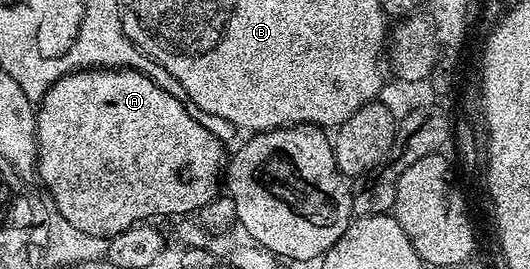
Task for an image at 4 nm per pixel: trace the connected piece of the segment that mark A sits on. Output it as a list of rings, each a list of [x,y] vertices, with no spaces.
[[[79,69],[77,73],[69,73],[50,88],[36,109],[38,115],[38,126],[40,127],[40,142],[42,143],[42,173],[49,181],[50,189],[53,189],[57,197],[58,205],[62,212],[74,225],[81,226],[81,229],[90,230],[90,233],[98,233],[103,239],[109,239],[128,231],[133,225],[145,222],[147,219],[158,219],[154,217],[174,217],[179,215],[194,215],[214,197],[219,196],[220,182],[224,177],[224,157],[222,161],[222,149],[224,143],[212,131],[200,127],[196,119],[164,87],[160,87],[146,73],[138,69]]]

